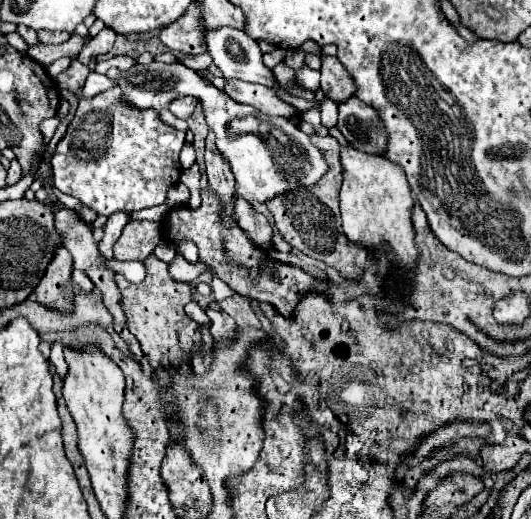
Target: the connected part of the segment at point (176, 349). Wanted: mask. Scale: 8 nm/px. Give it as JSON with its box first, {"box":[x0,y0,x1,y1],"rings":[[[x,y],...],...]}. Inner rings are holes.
{"box":[115,254,201,382],"rings":[[[153,254],[147,256],[143,264],[147,276],[139,284],[131,284],[115,274],[115,282],[121,290],[119,304],[127,316],[127,326],[139,340],[141,350],[149,360],[153,372],[157,374],[157,378],[161,378],[161,382],[167,382],[169,374],[185,364],[187,356],[191,356],[193,350],[201,344],[201,334],[197,332],[199,324],[183,312],[183,306],[191,300],[191,286],[185,282],[175,282],[167,272],[167,264]],[[163,356],[167,358],[167,362],[163,362]]]}

